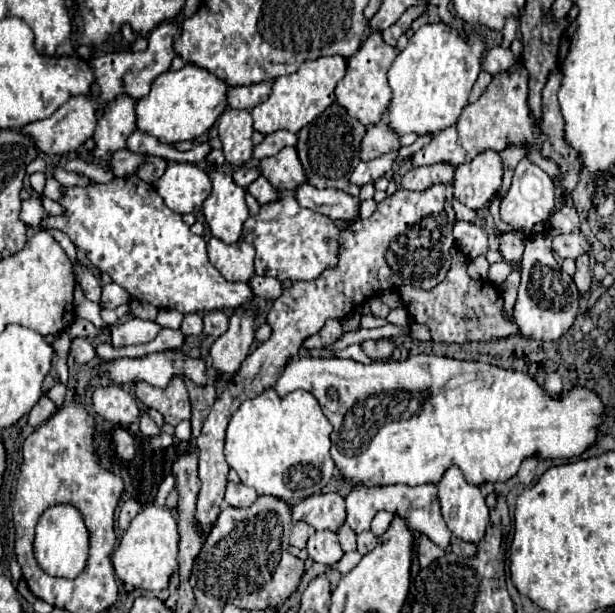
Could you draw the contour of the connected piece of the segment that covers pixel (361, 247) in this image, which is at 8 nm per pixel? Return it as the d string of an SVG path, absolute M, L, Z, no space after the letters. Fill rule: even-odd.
M437 184L425 192L399 188L377 206L371 218L363 222L359 220L349 230L341 232L337 266L327 268L317 280L295 282L273 302L267 314L267 322L273 328L271 338L245 358L239 372L215 400L197 438L201 490L197 496L195 524L199 530L207 532L215 524L225 496L229 464L223 456L223 444L227 424L237 408L245 400L271 388L279 378L281 368L297 354L303 340L317 334L329 318L345 318L353 312L349 308L363 304L365 298L377 296L383 290L399 290L403 284L431 290L441 284L451 268L451 248L455 246L453 200L453 184Z

